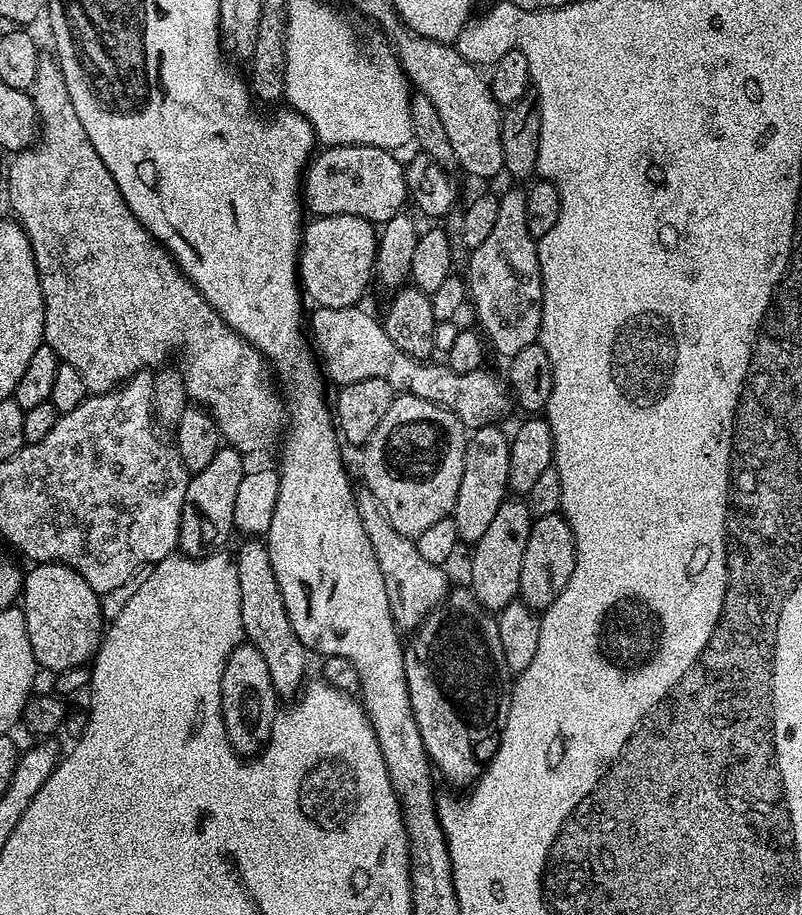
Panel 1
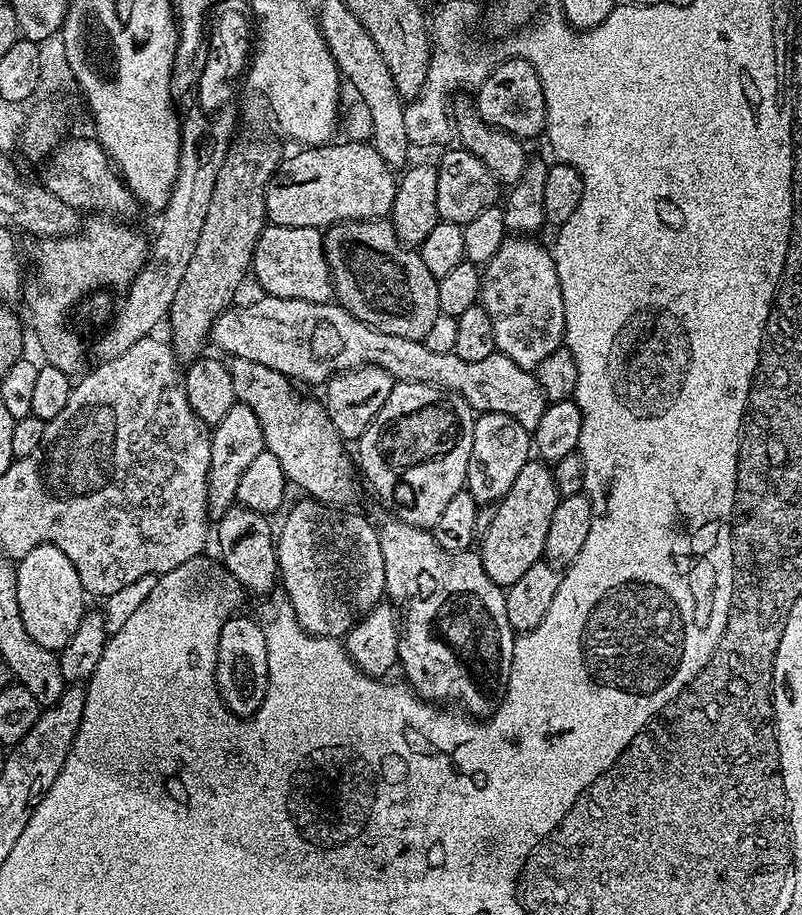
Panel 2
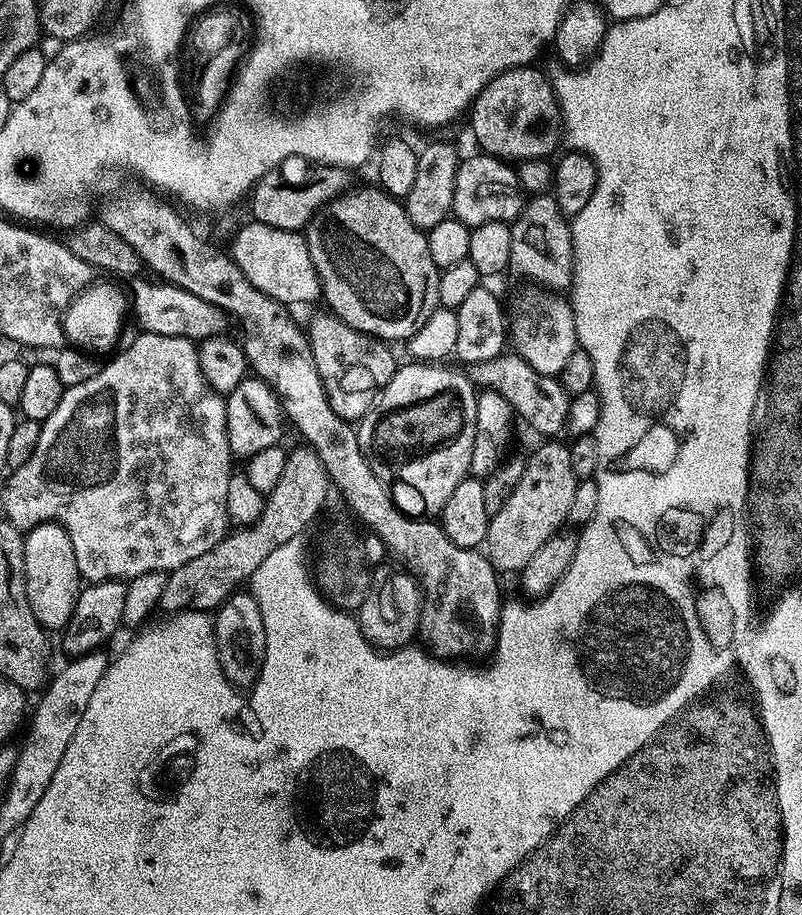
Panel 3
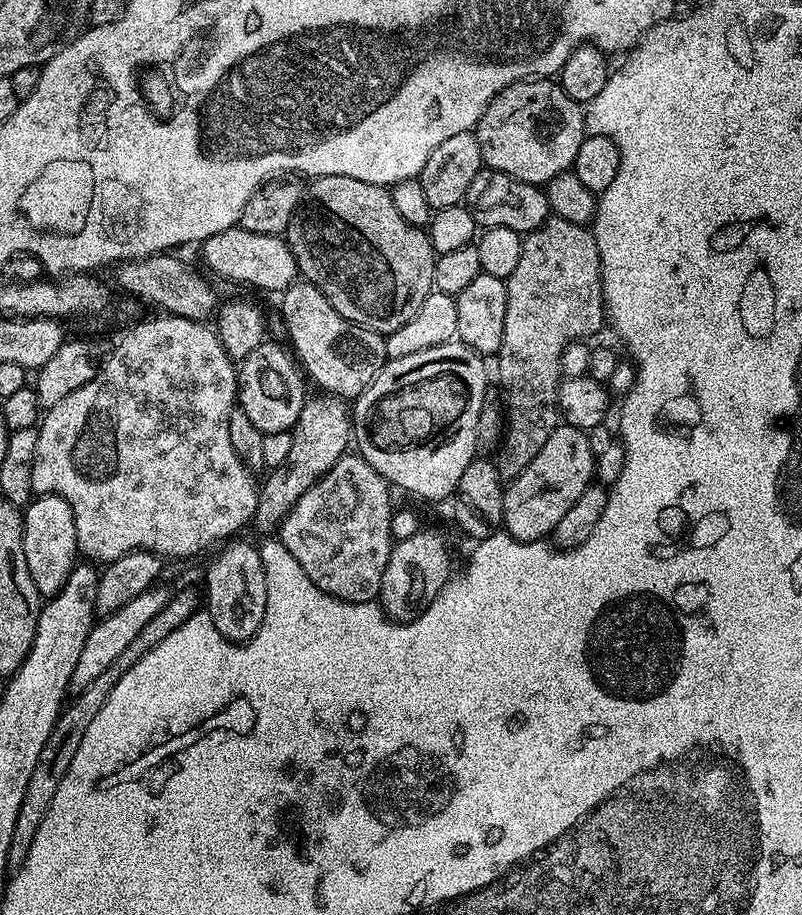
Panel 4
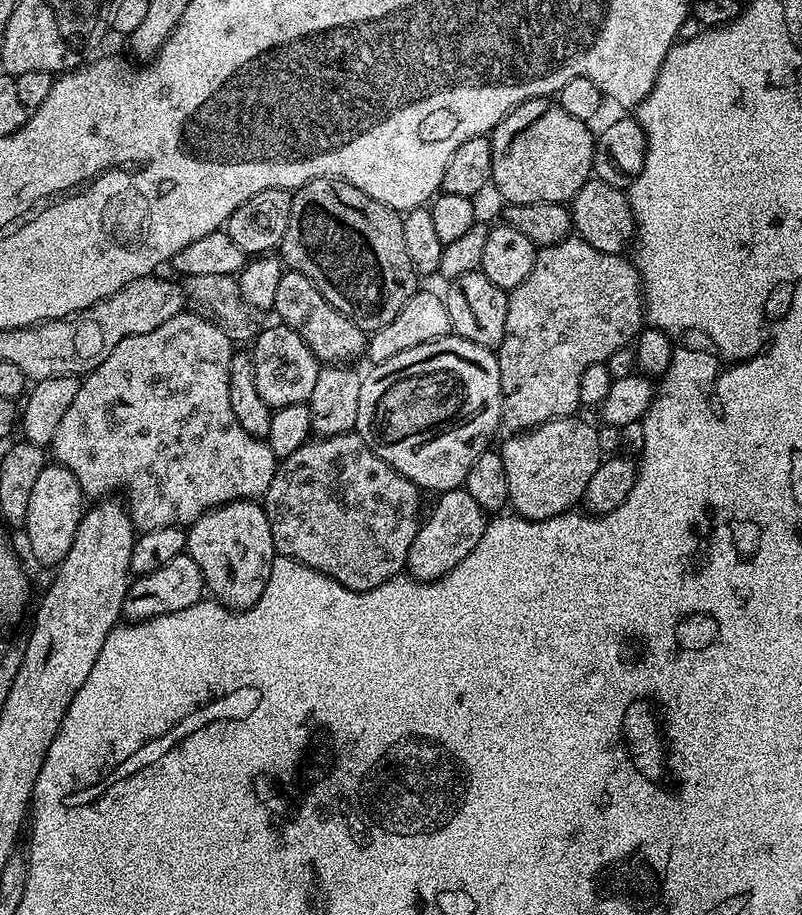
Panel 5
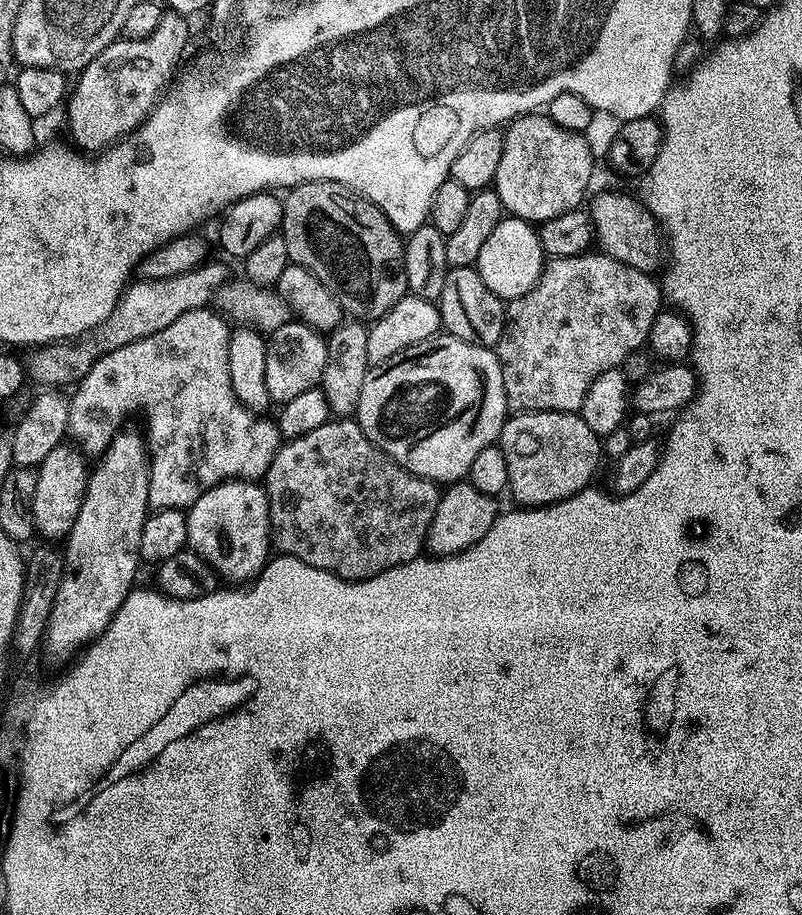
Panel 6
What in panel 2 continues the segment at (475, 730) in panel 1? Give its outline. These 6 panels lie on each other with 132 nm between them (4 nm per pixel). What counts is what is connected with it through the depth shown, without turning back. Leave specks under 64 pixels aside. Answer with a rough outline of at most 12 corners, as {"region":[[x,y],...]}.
{"region":[[379,521],[398,668],[491,716],[516,636],[479,551]]}

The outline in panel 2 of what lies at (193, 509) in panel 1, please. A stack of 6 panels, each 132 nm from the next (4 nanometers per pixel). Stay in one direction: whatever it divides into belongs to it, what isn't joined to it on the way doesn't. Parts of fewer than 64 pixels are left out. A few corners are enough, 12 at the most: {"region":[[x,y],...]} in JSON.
{"region":[[239,402],[211,429],[208,515],[237,503],[238,482],[266,449]]}

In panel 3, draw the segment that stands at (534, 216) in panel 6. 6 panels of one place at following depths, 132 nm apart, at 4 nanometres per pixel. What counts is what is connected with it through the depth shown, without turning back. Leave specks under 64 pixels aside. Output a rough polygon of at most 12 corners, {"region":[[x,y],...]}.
{"region":[[536,66],[498,74],[472,101],[481,153],[543,160],[565,139]]}

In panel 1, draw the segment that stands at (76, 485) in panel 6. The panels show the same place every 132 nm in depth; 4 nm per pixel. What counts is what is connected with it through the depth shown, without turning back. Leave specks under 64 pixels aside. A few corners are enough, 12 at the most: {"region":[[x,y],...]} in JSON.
{"region":[[36,564],[22,611],[37,665],[85,667],[101,597],[64,564]]}

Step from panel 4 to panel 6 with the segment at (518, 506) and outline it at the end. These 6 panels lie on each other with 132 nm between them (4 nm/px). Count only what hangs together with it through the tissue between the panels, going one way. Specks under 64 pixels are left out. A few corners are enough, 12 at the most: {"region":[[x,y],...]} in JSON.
{"region":[[574,412],[509,415],[507,491],[541,508],[581,495],[601,437]]}

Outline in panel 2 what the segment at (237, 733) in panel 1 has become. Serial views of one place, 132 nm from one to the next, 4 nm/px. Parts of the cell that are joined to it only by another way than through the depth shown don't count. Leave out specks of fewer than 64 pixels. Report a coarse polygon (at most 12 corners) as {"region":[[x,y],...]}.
{"region":[[231,616],[218,640],[216,689],[251,718],[268,693],[266,631]]}

